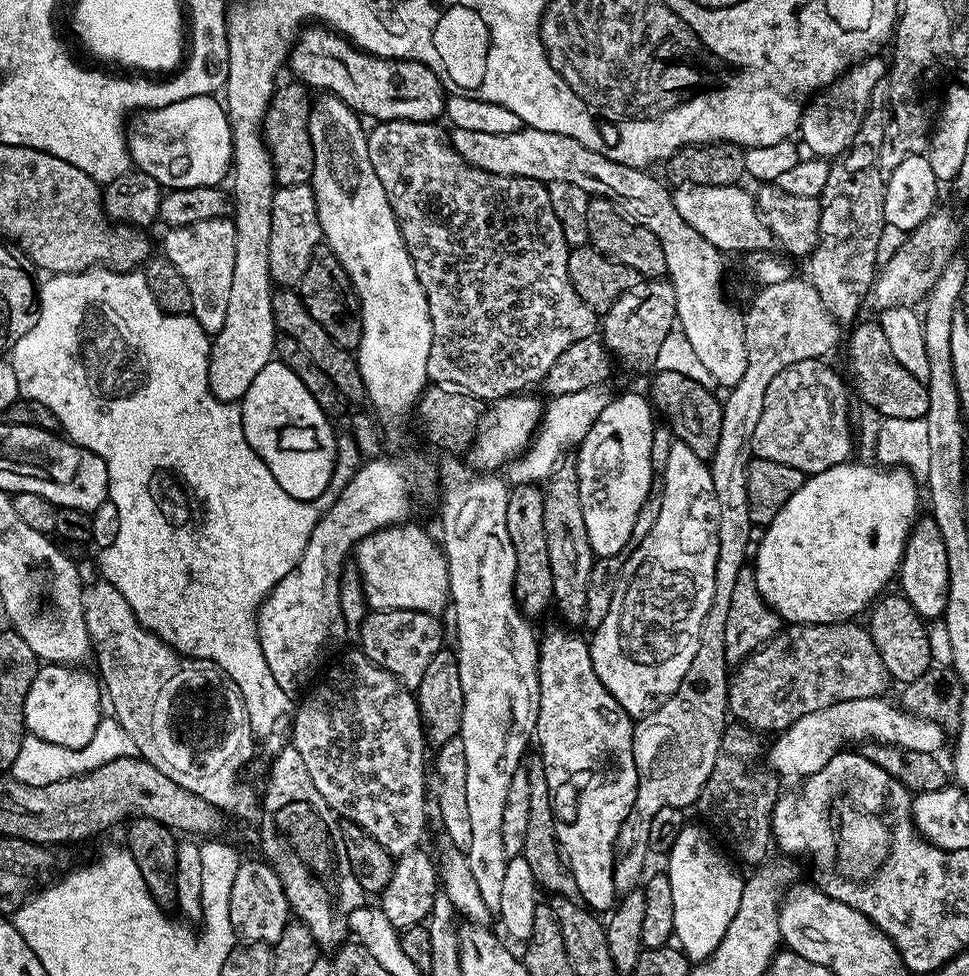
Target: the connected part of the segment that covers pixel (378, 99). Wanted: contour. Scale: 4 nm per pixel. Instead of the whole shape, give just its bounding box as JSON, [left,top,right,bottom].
[286,26,446,122]

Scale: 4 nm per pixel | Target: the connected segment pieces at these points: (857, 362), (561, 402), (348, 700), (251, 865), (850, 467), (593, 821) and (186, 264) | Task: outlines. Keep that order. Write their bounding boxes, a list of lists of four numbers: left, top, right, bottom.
[[848,324,930,420],[511,386,614,485],[292,649,426,858],[230,859,290,946],[754,462,922,625],[535,627,638,914],[163,218,235,332]]

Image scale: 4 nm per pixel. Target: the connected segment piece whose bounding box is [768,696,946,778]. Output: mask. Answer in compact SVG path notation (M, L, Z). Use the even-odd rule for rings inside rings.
M875 696L874 698L854 698L850 702L838 702L834 706L826 706L814 714L806 714L806 718L798 718L789 728L784 729L775 737L772 749L768 752L768 764L780 776L800 776L807 778L812 776L830 758L834 758L836 753L845 746L852 746L855 740L864 740L874 744L893 744L906 750L918 750L922 754L940 754L944 748L945 725L927 720L921 716L916 716L912 712L904 711L903 707L894 705L884 696Z

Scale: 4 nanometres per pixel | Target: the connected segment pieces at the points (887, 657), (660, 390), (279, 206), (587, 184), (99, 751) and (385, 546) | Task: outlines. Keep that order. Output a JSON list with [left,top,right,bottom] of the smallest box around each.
[[870,594,933,685],[650,371,722,461],[270,183,324,289],[450,126,746,390],[10,716,140,786],[354,522,450,617]]

